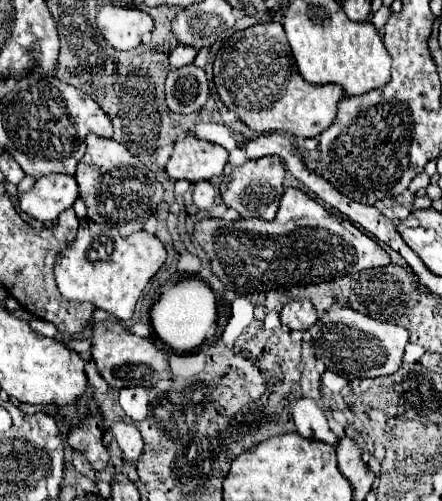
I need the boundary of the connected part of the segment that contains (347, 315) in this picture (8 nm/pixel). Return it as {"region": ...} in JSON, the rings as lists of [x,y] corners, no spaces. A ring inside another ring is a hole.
{"region":[[[344,306],[328,308],[308,332],[312,334],[316,358],[320,358],[324,362],[326,370],[332,370],[348,380],[376,378],[376,376],[388,376],[388,374],[396,372],[402,364],[404,346],[408,344],[406,328],[402,328],[398,324],[368,318],[360,312],[356,312],[352,308],[344,308]]]}

